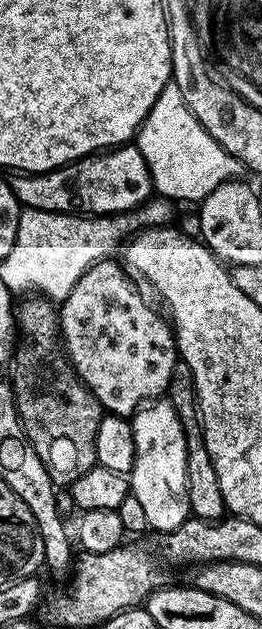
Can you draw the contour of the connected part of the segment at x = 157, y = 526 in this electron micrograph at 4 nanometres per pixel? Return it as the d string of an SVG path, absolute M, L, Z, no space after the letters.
M162 397L157 401L147 402L138 408L132 416L134 440L136 441L136 461L130 474L130 494L140 501L144 513L148 517L148 528L154 533L175 531L184 521L191 518L190 502L188 501L188 449L184 429L180 425L180 417L169 398Z

